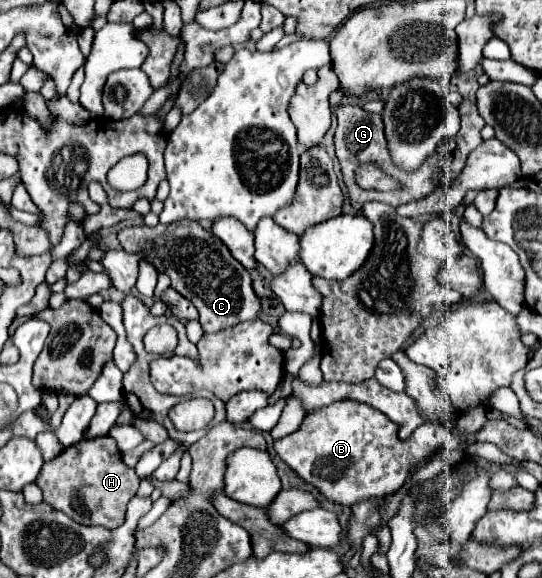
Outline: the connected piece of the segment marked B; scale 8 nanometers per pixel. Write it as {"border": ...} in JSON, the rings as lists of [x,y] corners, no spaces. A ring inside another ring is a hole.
{"border":[[[334,401],[308,413],[298,431],[274,441],[274,449],[282,461],[304,481],[316,485],[322,495],[350,507],[362,499],[378,499],[398,491],[410,467],[426,459],[450,437],[446,427],[424,423],[410,439],[402,441],[398,437],[398,425],[382,415],[382,411],[360,401]]]}

